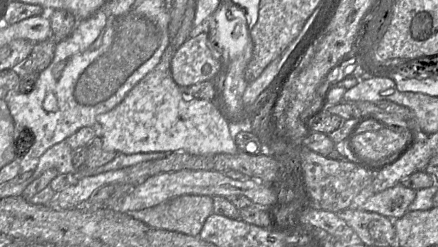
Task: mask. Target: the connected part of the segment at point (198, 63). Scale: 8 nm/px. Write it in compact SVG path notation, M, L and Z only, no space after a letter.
M203 31L189 37L175 52L171 60L171 76L179 87L213 80L222 67L209 47L209 35Z

